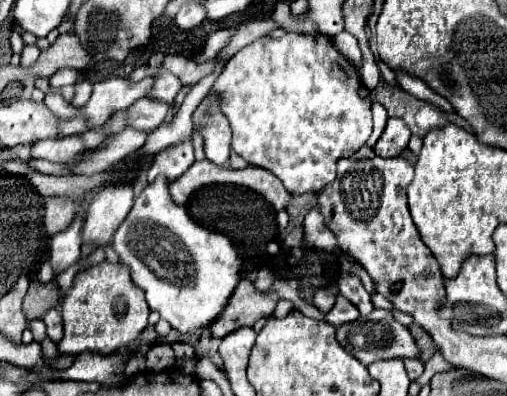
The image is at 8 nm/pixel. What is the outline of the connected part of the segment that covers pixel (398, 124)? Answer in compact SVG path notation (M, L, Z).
M388 118L386 128L374 146L374 152L382 158L400 156L406 150L410 136L412 136L412 132L402 118Z

